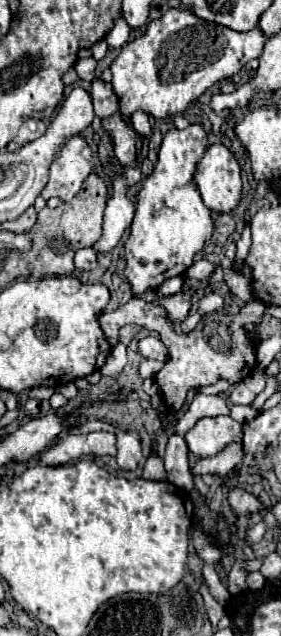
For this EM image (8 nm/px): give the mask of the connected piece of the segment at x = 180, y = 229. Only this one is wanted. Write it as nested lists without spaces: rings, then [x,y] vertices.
[[[190,123],[186,129],[170,129],[164,133],[158,163],[142,181],[142,189],[136,197],[136,215],[124,243],[126,277],[132,285],[132,293],[136,295],[146,289],[158,289],[166,279],[182,275],[213,233],[210,209],[202,203],[194,181],[196,165],[206,147],[208,135],[200,123]]]

